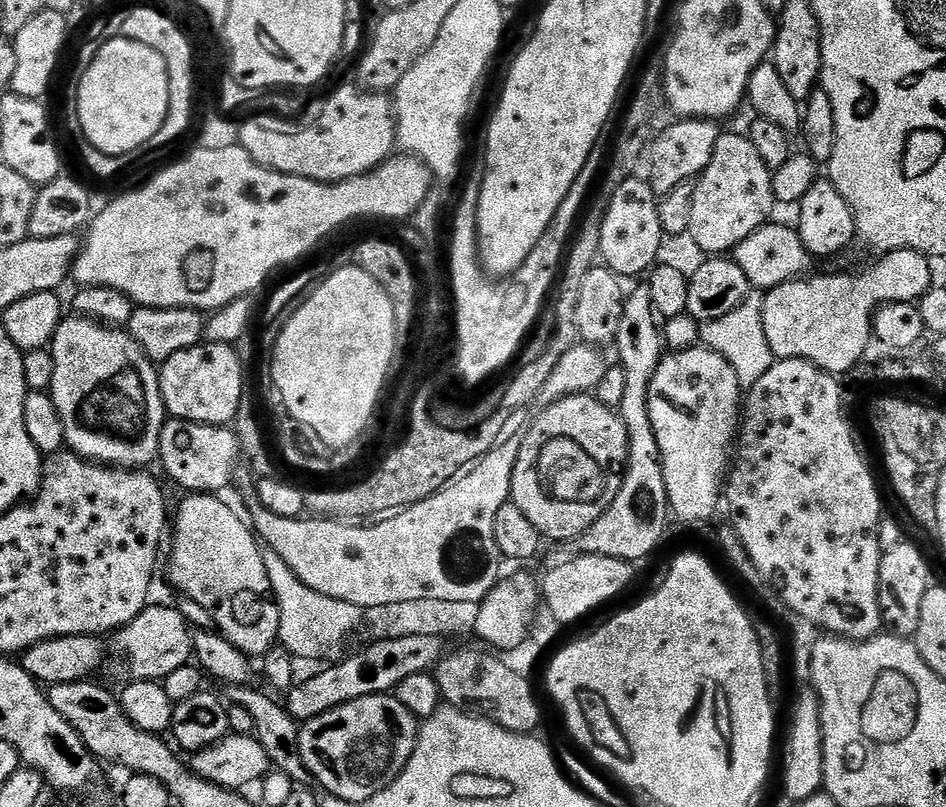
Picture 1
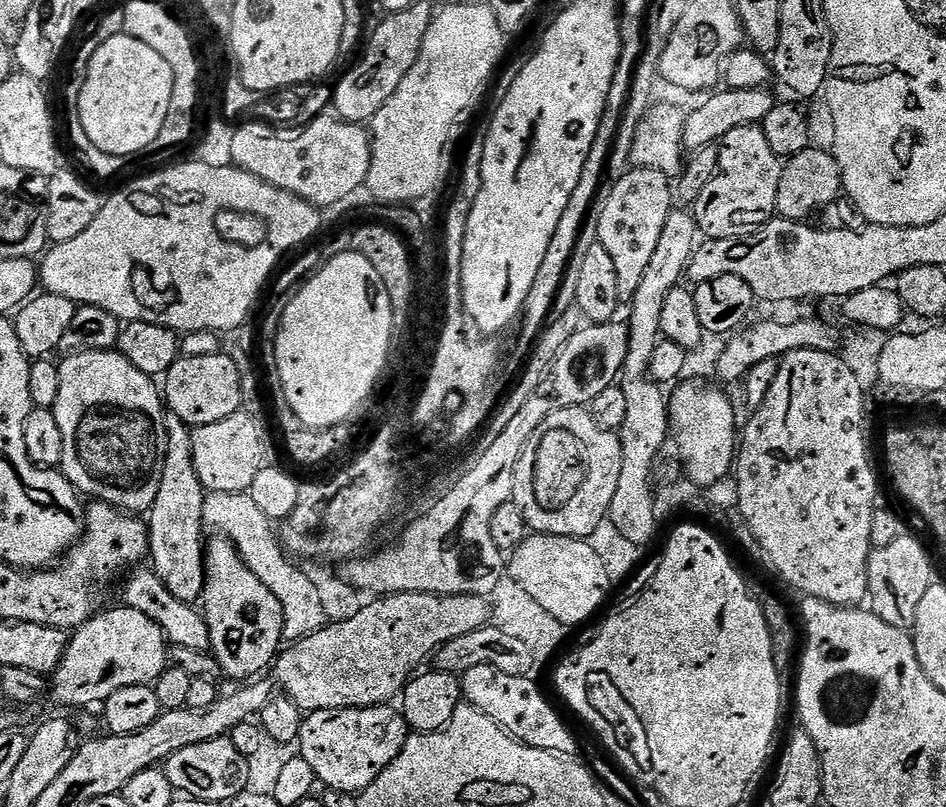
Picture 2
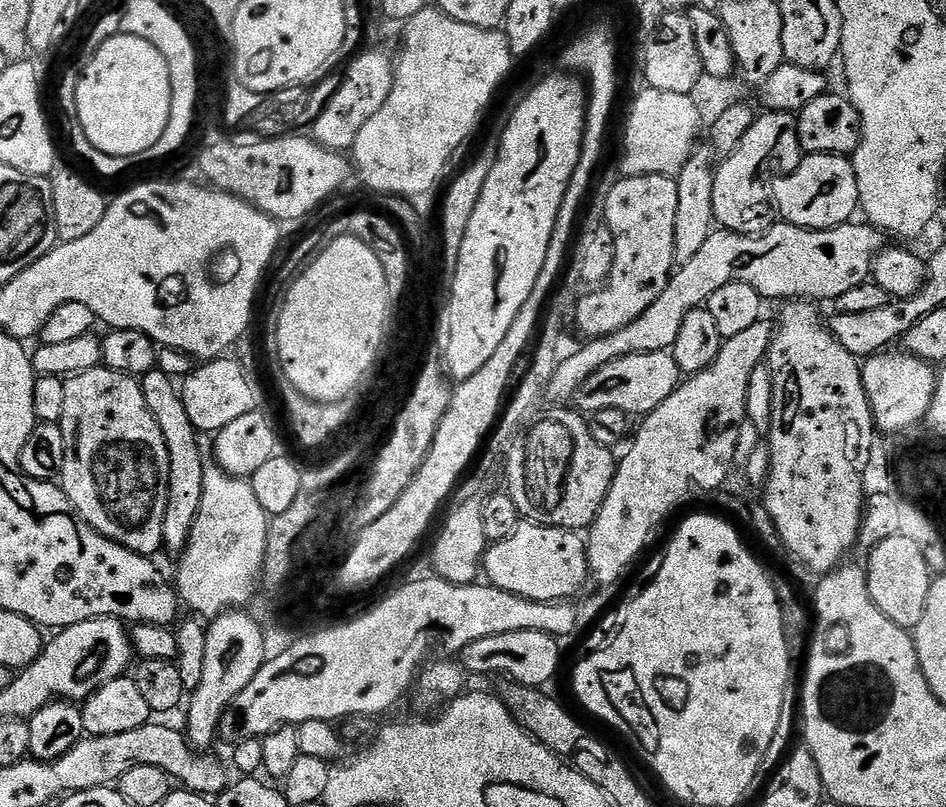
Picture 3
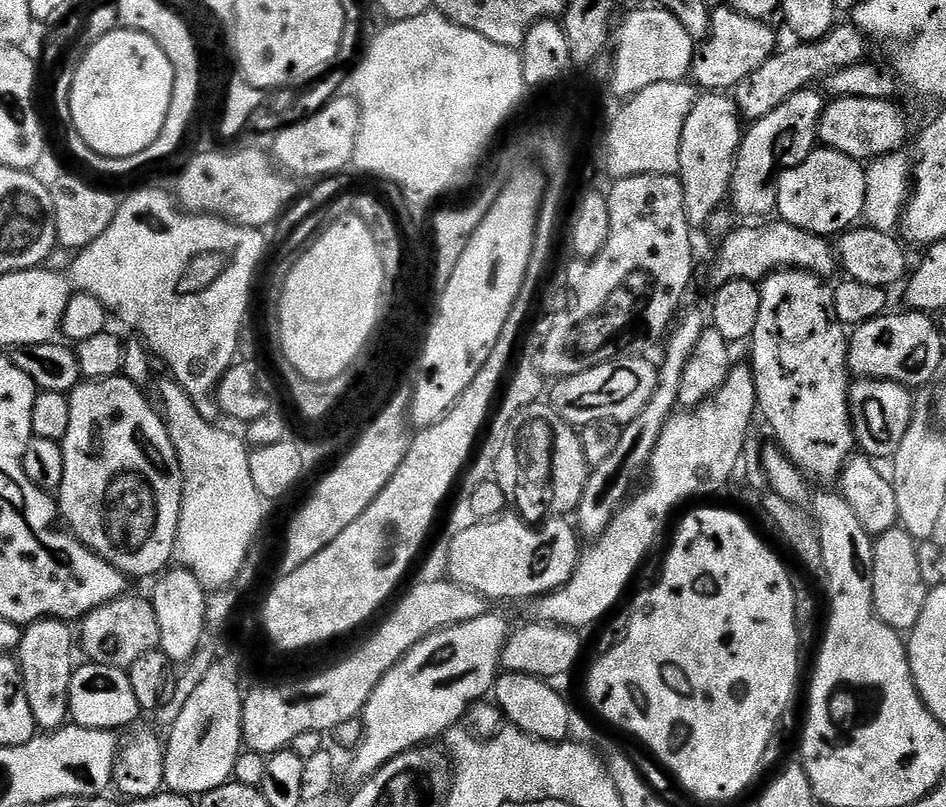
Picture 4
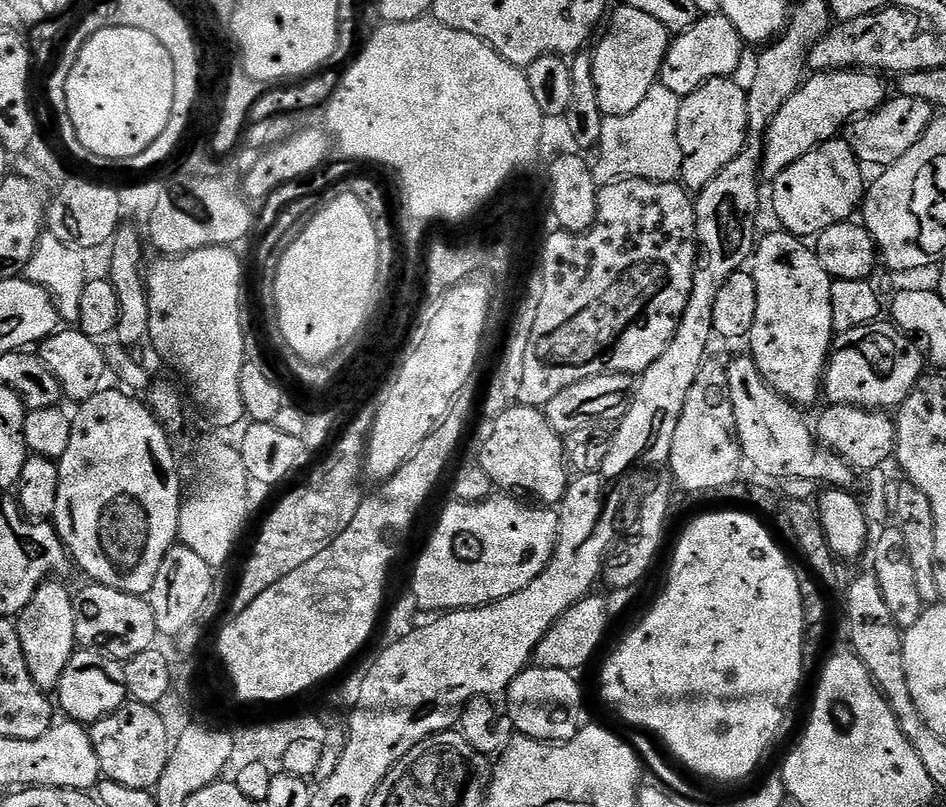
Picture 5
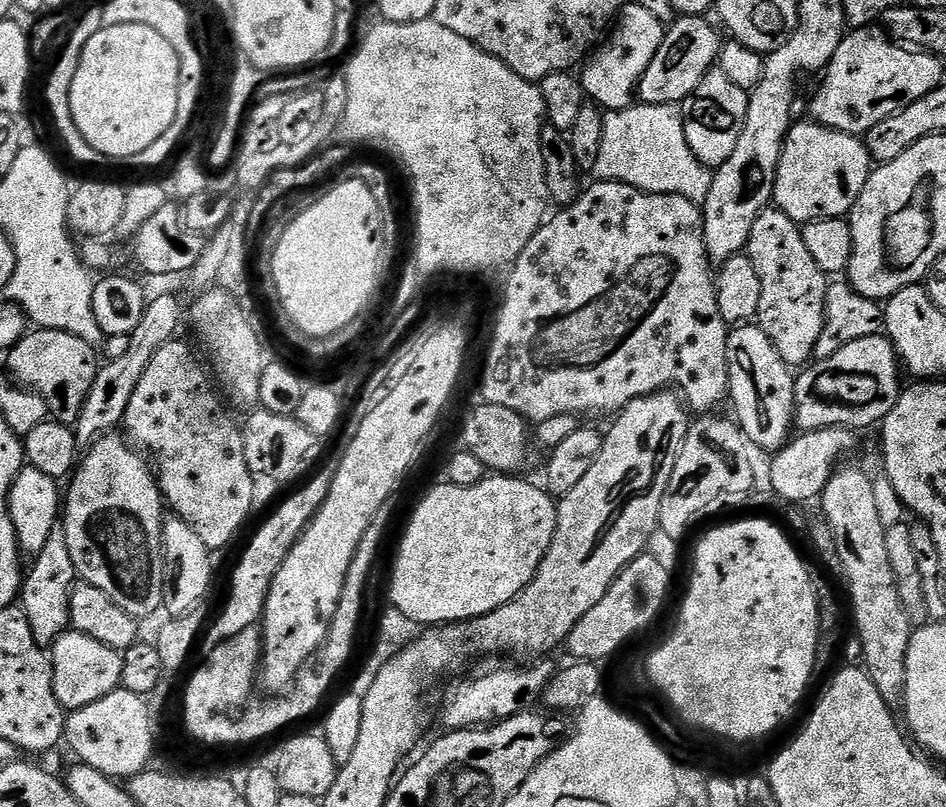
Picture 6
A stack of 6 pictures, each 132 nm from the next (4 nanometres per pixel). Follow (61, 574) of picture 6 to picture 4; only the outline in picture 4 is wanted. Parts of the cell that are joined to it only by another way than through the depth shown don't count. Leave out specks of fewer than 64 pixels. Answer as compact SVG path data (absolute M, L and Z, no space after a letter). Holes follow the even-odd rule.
M35 620L33 624L27 625L23 629L20 646L18 649L18 659L20 670L24 674L24 689L26 696L30 698L30 710L34 710L37 729L55 730L63 728L69 723L70 717L68 707L70 706L70 682L74 671L72 664L72 644L74 648L74 632L67 623L62 620Z

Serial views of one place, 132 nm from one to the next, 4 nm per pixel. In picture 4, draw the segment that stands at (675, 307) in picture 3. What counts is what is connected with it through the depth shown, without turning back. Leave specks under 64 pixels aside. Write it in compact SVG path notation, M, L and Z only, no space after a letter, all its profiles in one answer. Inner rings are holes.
M772 222L761 223L764 224L761 228L737 227L719 241L720 249L712 264L713 285L719 286L731 280L760 282L781 268L802 268L821 278L828 278L832 271L837 271L836 249L825 237L798 230L783 222L768 223Z

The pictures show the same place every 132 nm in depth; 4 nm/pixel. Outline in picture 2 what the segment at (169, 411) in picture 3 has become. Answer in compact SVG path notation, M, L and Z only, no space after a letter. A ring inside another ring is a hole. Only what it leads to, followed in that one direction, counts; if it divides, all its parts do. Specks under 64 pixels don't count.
M168 412L165 415L166 430L166 462L162 466L162 486L158 486L158 498L154 498L152 507L146 516L148 525L148 556L150 567L157 578L174 594L174 598L182 598L182 602L195 605L204 594L204 554L206 551L206 525L204 523L204 497L206 490L198 478L198 470L194 470L194 442L192 428L178 418L178 414Z

